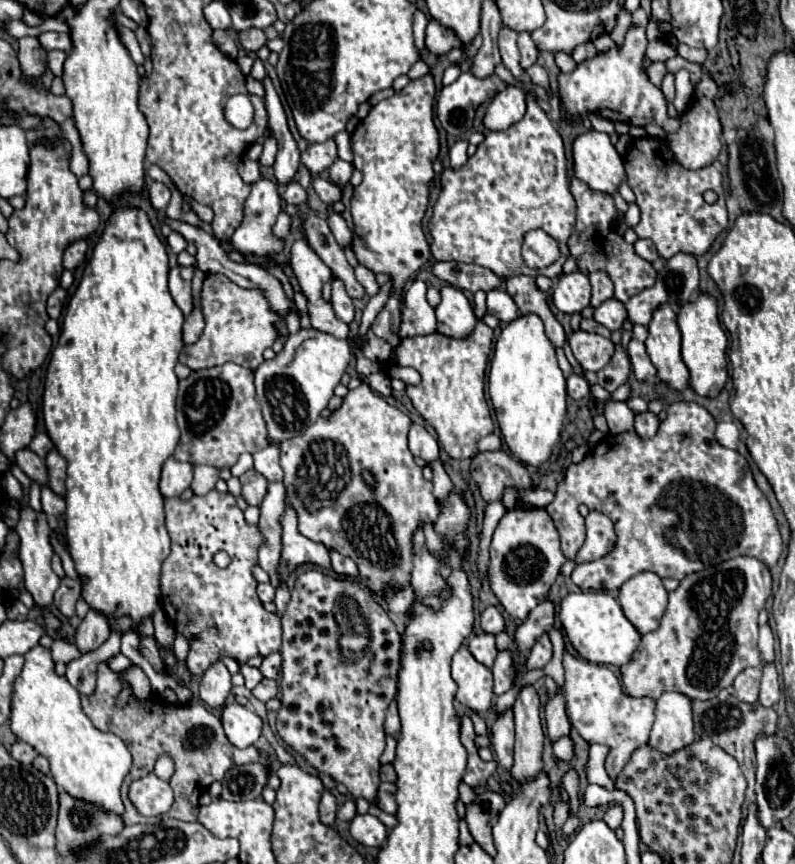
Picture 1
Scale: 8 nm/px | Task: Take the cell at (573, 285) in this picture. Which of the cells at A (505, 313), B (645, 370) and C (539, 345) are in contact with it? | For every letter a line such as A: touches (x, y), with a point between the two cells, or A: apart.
A: apart
B: apart
C: apart

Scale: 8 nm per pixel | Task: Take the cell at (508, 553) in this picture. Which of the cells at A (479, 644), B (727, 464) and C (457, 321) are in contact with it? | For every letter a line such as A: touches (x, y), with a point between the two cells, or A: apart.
A: apart
B: touches (558, 531)
C: apart

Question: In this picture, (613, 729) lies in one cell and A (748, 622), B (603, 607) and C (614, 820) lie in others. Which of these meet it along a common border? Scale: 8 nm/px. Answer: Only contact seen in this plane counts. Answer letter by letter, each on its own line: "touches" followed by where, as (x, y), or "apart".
A: touches (631, 695)
B: touches (592, 663)
C: apart

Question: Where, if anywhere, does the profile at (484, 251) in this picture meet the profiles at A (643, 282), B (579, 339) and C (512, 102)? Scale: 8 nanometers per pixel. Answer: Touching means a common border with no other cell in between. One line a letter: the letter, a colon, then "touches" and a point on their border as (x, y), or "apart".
A: touches (575, 215)
B: apart
C: touches (516, 122)

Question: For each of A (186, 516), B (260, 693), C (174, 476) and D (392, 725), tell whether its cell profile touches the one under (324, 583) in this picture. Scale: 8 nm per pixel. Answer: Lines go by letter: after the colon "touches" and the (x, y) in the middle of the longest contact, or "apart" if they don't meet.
A: touches (281, 634)
B: touches (278, 689)
C: apart
D: touches (385, 715)

